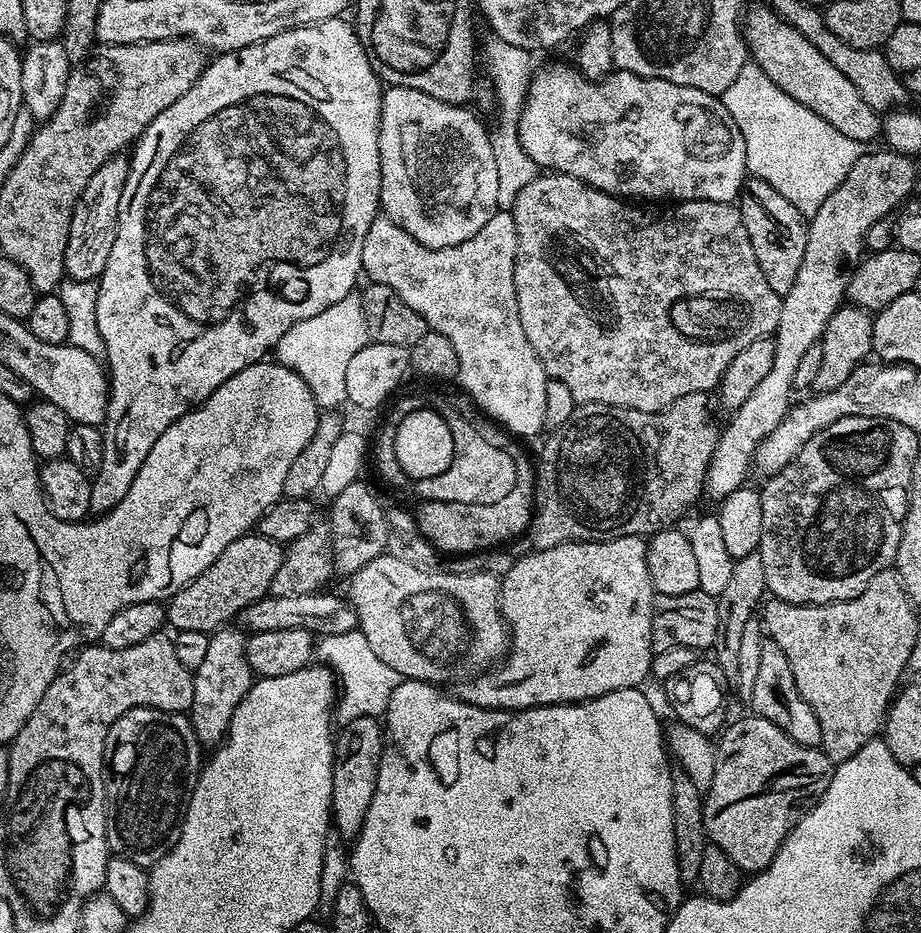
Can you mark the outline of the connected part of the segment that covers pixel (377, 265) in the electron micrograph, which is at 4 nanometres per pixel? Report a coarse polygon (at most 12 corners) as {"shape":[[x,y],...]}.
{"shape":[[378,214],[363,275],[458,353],[458,384],[516,438],[549,377],[518,310],[516,227],[422,246]]}

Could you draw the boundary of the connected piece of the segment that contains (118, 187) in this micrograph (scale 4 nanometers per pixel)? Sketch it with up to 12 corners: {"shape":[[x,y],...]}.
{"shape":[[129,163],[94,170],[70,218],[65,277],[96,282],[114,246]]}

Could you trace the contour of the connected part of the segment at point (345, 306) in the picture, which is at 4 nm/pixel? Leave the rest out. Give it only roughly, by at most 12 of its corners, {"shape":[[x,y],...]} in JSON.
{"shape":[[353,290],[294,322],[279,363],[304,379],[321,409],[349,399],[346,369],[369,347]]}

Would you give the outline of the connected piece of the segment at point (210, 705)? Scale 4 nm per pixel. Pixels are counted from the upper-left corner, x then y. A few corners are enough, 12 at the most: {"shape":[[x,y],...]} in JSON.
{"shape":[[216,629],[194,679],[190,719],[204,746],[225,739],[254,673],[241,629]]}

